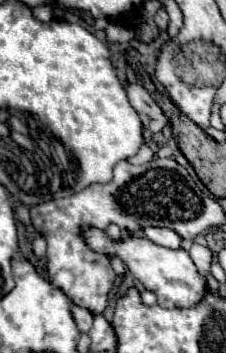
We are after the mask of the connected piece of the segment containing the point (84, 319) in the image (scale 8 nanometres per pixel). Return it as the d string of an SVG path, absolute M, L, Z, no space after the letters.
M76 305L72 307L72 315L74 315L74 321L76 321L78 329L80 329L82 333L88 333L90 327L92 327L92 319L94 319L94 315L92 315L90 311L82 309L82 307L76 307Z

